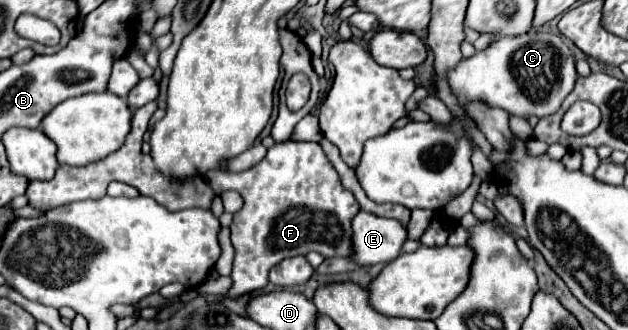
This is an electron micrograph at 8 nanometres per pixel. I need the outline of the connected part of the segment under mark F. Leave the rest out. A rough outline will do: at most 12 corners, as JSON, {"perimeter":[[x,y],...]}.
{"perimeter":[[275,143],[241,173],[233,287],[285,257],[347,257],[359,203],[319,143]]}

